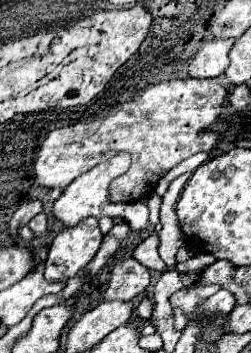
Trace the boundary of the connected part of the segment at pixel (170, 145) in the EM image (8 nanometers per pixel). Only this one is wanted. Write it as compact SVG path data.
M184 77L156 83L98 123L76 123L50 131L38 151L34 179L46 189L64 191L78 175L102 161L108 161L116 153L126 151L132 157L132 165L124 175L110 183L108 197L112 203L144 201L144 197L150 197L154 191L152 185L156 185L158 179L162 179L180 161L200 151L210 153L218 147L222 139L220 133L208 129L220 123L226 95L226 87L216 79Z

